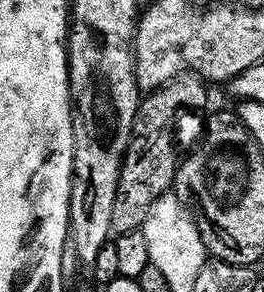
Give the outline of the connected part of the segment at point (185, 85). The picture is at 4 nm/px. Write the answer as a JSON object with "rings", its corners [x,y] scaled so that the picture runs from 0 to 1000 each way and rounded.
{"rings":[[[731,247],[670,253],[595,308],[572,308],[523,353],[515,411],[500,425],[508,469],[492,476],[462,551],[447,620],[447,668],[424,726],[420,777],[447,801],[534,777],[576,699],[659,634],[659,586],[674,575],[682,527],[659,517],[659,414],[686,363],[765,363],[780,349],[784,284]]]}

